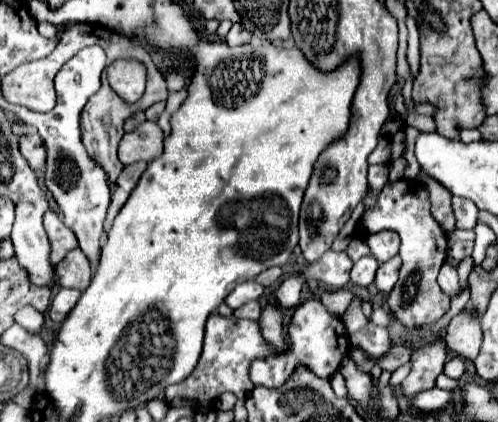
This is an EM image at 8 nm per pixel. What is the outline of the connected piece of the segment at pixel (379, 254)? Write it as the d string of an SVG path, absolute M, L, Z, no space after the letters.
M392 231L370 233L370 235L366 235L366 243L378 263L386 263L394 255L398 255L398 247L400 247L400 239Z

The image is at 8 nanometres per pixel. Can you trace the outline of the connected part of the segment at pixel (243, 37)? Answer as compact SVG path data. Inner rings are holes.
M241 23L233 24L229 30L225 41L230 46L241 45L244 43L249 43L251 41L252 33L245 29Z

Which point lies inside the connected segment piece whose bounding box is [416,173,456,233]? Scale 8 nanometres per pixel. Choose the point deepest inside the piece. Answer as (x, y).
(441, 201)

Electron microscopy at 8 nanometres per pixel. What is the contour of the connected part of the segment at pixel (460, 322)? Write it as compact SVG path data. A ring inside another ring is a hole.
M468 309L456 315L446 329L446 345L464 359L476 359L482 341L480 319Z

